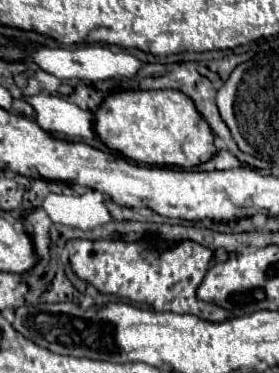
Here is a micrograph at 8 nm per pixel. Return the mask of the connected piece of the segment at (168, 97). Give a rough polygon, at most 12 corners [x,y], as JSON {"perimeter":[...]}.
{"perimeter":[[178,89],[118,91],[94,113],[112,151],[190,169],[214,133]]}

